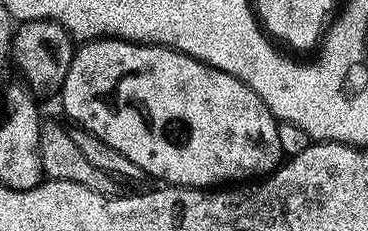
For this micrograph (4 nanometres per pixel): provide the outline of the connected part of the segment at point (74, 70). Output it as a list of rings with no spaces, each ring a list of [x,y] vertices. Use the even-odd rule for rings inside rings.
[[[107,37],[104,39],[91,39],[83,42],[74,52],[74,60],[68,69],[68,77],[64,77],[64,85],[60,92],[62,111],[83,131],[91,131],[100,141],[112,145],[112,149],[120,149],[128,161],[136,161],[140,165],[143,176],[151,175],[154,179],[162,179],[167,184],[175,187],[205,187],[217,188],[219,185],[229,184],[231,181],[250,181],[255,177],[269,175],[283,162],[284,156],[280,149],[280,133],[278,132],[279,120],[275,119],[271,111],[266,108],[266,103],[244,85],[236,77],[216,69],[212,65],[202,63],[182,51],[174,51],[170,47],[158,47],[154,43],[129,43],[126,39]]]

